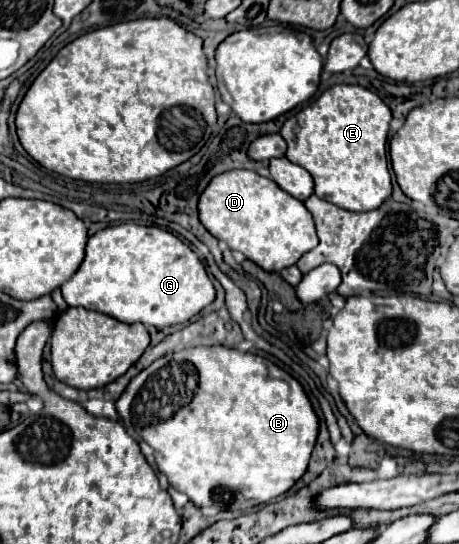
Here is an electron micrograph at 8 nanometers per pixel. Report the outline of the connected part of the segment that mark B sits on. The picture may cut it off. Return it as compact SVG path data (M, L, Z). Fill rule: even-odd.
M198 346L198 348L186 348L186 350L180 350L180 352L174 352L164 358L154 360L146 370L142 370L136 378L130 380L128 390L124 390L116 402L116 410L118 410L124 426L132 426L132 430L136 434L140 434L140 438L154 448L154 460L156 460L158 470L162 474L166 474L168 482L178 492L186 494L194 506L198 506L198 508L216 506L218 510L250 510L258 504L266 504L266 502L278 498L280 494L290 490L302 478L302 474L306 472L308 460L310 460L310 452L316 442L318 416L314 414L312 404L310 404L304 388L298 384L298 380L294 380L288 372L284 372L280 366L276 366L268 358L260 358L260 356L248 354L248 352L238 352L238 350L232 350L226 346L210 346L208 352L210 352L210 356L204 356L204 346Z

